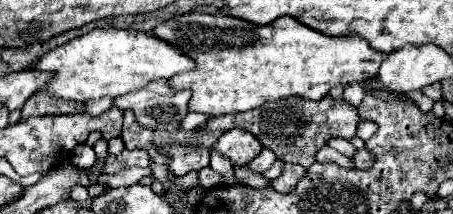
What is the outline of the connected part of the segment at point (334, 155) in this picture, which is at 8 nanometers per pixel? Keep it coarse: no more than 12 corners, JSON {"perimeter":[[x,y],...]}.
{"perimeter":[[328,148],[316,154],[316,162],[334,162],[344,168],[356,168],[352,158]]}

